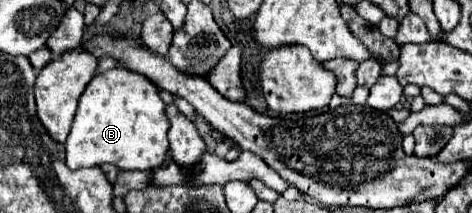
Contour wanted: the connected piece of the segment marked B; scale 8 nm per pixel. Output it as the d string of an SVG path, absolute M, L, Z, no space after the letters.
M126 68L96 74L80 96L72 130L64 142L68 168L76 170L108 162L120 170L144 172L162 166L168 152L166 132L170 128L164 108L158 88L146 76Z

